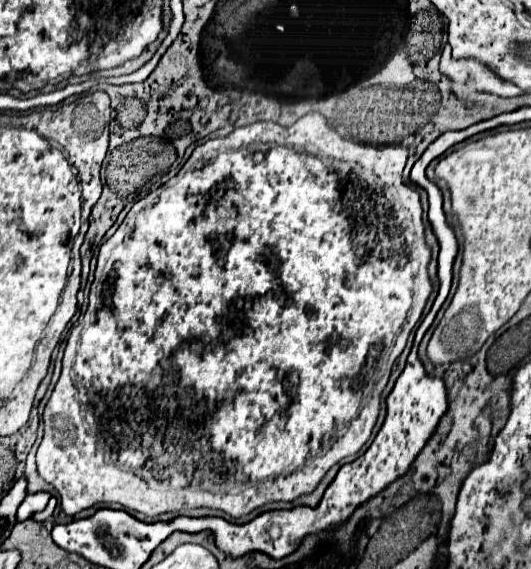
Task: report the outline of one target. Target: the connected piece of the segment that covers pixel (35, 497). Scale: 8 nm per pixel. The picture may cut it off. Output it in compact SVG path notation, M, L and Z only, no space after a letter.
M39 491L39 493L29 493L25 497L25 501L19 505L19 511L17 511L17 521L25 521L29 519L33 513L37 511L43 511L47 507L51 499L51 493L49 491Z

